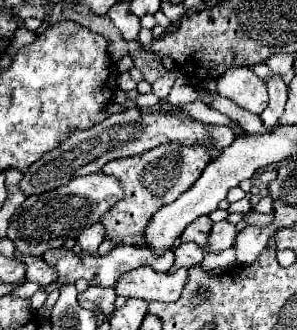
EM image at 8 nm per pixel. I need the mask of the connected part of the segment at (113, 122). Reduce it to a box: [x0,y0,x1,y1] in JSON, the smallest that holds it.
[21,106,221,196]

